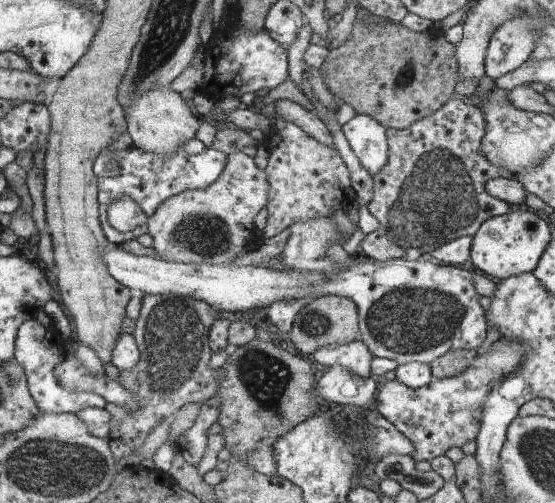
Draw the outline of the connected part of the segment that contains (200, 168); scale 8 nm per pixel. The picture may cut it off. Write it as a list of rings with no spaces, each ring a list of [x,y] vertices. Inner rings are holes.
[[[132,146],[118,152],[116,156],[108,147],[105,147],[101,154],[97,156],[96,162],[93,164],[93,171],[99,177],[97,180],[97,198],[100,204],[101,227],[104,229],[105,236],[110,244],[122,245],[124,242],[138,238],[144,232],[149,232],[148,225],[140,225],[132,232],[118,232],[107,219],[107,210],[114,200],[120,197],[131,198],[150,218],[157,211],[157,208],[171,196],[180,194],[185,190],[208,188],[210,184],[220,178],[222,171],[225,170],[227,158],[226,153],[213,149],[211,146],[197,155],[188,155],[182,150],[171,155],[159,155]],[[116,157],[120,162],[120,172],[117,176],[109,176],[107,166],[110,160],[116,160]]]

